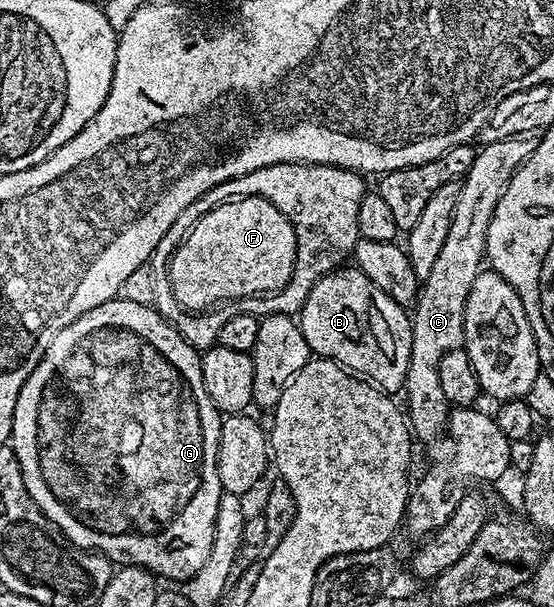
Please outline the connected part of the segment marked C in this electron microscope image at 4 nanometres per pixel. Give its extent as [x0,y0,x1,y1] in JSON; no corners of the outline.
[403,135,538,443]

